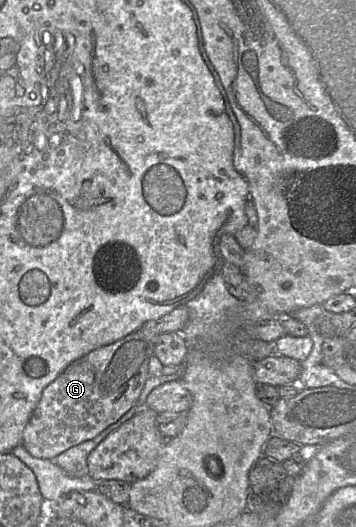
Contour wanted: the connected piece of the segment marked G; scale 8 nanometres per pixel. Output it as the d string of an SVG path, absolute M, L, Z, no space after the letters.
M137 330L70 364L44 389L23 431L24 448L34 457L51 460L118 421L136 404L150 377L149 361L159 335Z

